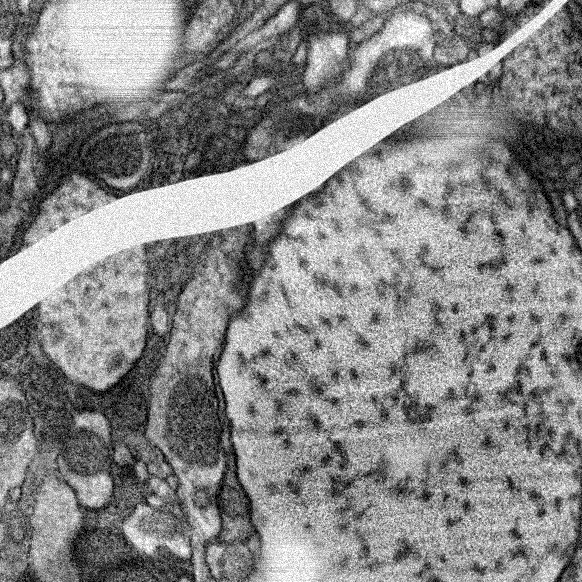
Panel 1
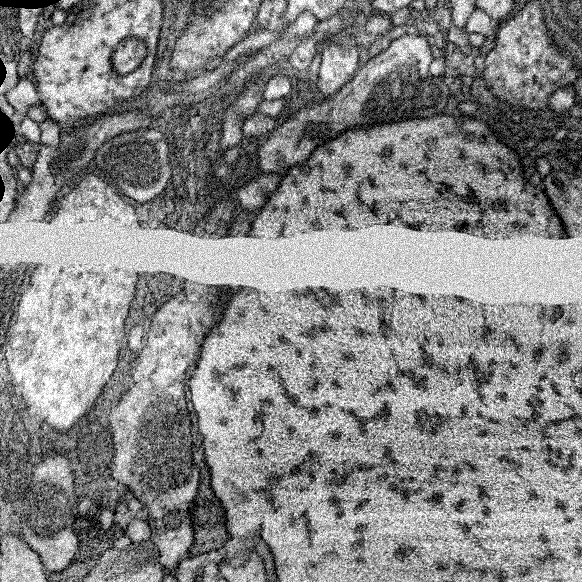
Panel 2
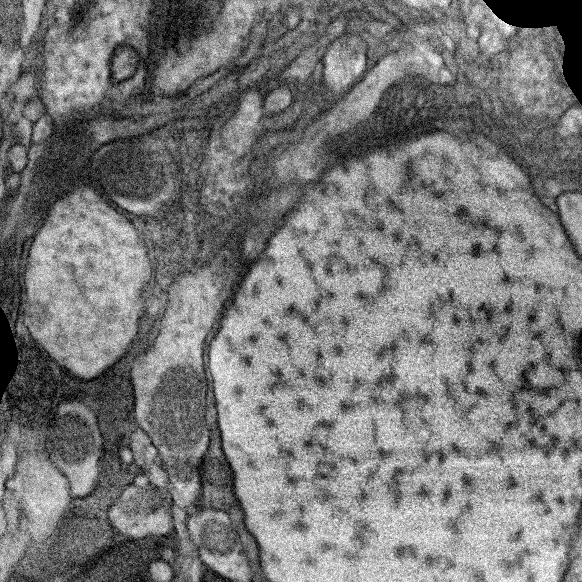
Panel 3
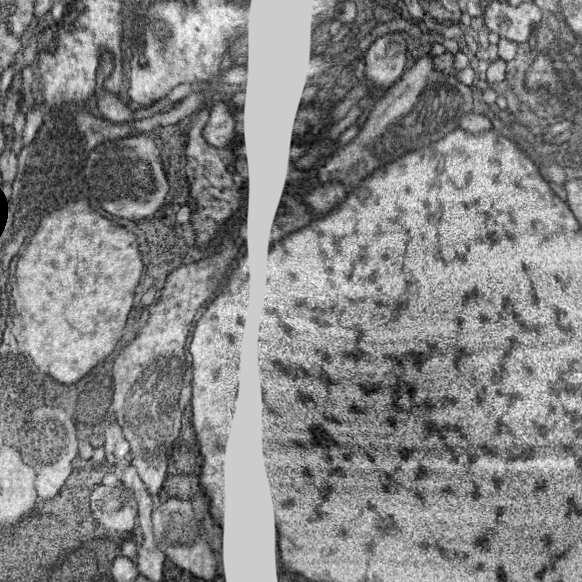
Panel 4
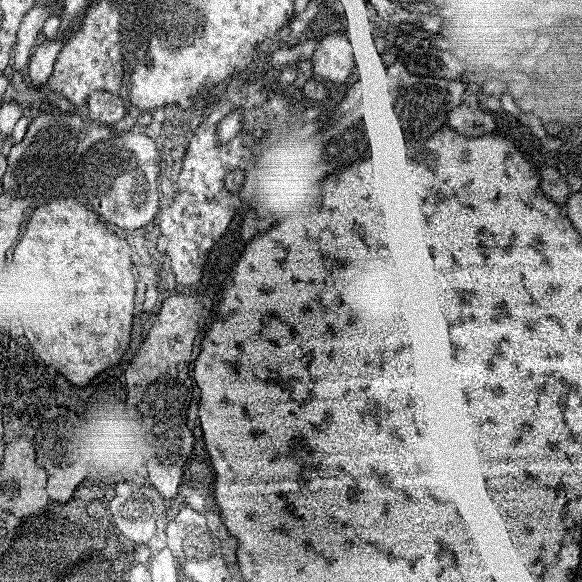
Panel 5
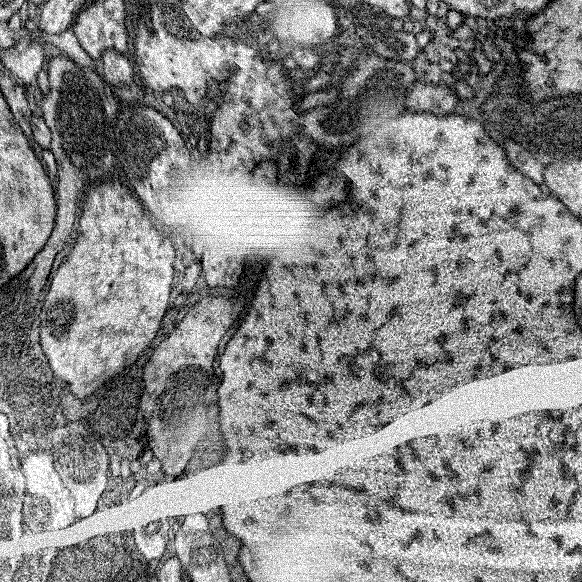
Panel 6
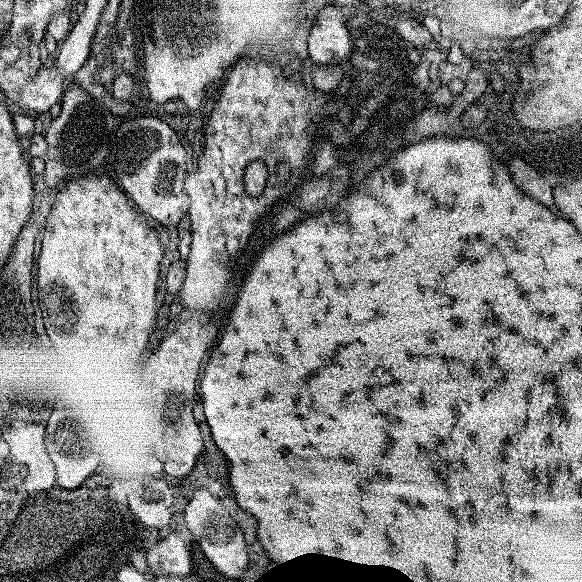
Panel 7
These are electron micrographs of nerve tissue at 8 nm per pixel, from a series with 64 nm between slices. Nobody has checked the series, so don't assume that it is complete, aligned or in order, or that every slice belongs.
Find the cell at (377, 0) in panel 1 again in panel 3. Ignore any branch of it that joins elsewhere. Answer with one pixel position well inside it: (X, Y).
(378, 29)

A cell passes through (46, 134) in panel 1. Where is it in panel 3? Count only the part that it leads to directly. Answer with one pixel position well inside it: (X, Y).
(44, 128)

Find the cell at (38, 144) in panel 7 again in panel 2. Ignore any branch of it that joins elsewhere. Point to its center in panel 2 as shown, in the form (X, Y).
(27, 154)

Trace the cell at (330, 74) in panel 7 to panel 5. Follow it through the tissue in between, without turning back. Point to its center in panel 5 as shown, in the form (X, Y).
(316, 91)

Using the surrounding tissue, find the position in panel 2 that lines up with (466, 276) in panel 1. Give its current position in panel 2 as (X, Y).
(445, 302)

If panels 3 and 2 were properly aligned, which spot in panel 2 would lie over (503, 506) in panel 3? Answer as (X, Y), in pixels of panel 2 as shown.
(525, 515)

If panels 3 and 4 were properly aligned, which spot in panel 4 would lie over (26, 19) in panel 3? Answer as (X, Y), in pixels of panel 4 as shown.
(19, 9)

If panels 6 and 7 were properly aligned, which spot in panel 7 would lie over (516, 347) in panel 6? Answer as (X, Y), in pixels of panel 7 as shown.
(515, 349)

